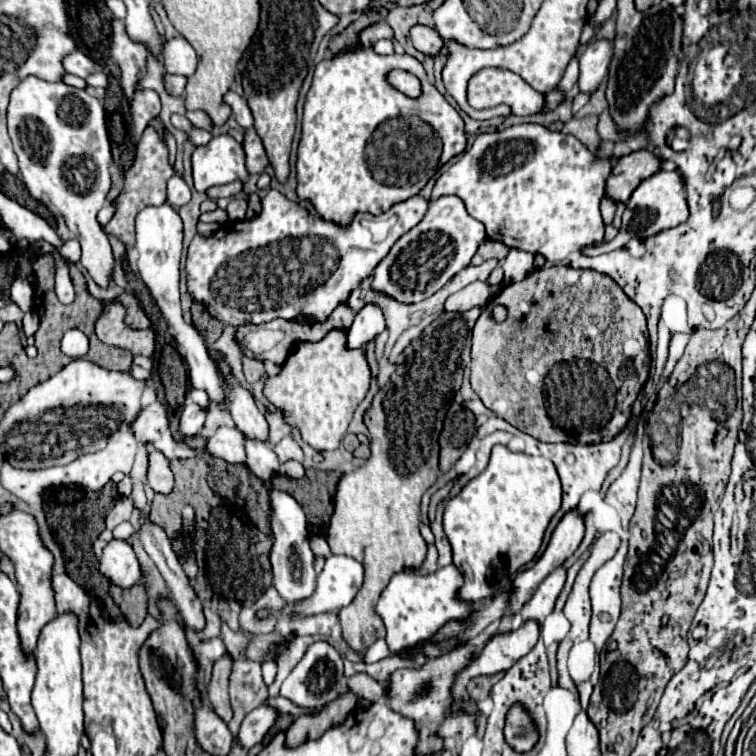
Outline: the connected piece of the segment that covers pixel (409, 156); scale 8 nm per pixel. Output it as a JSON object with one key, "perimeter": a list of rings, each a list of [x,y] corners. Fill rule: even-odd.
{"perimeter":[[[361,47],[361,49],[353,49],[353,51],[345,51],[345,53],[341,53],[341,55],[333,57],[333,59],[329,59],[329,61],[317,63],[317,67],[315,67],[313,83],[311,83],[311,89],[309,89],[309,93],[307,93],[307,99],[305,99],[303,131],[301,131],[299,151],[297,151],[297,181],[299,181],[299,185],[297,185],[297,195],[299,195],[299,199],[303,199],[303,201],[311,201],[311,205],[315,207],[315,211],[317,211],[325,221],[339,223],[339,225],[343,227],[343,225],[351,223],[351,219],[353,219],[357,213],[373,213],[373,215],[377,215],[377,213],[387,211],[391,205],[395,205],[395,203],[399,203],[399,201],[405,201],[405,199],[417,195],[417,193],[427,185],[427,181],[437,173],[437,169],[439,169],[441,165],[445,165],[451,157],[455,157],[455,155],[459,155],[459,153],[465,151],[465,145],[467,145],[467,137],[465,137],[465,131],[463,131],[463,119],[461,119],[459,113],[445,101],[445,97],[427,81],[427,73],[425,73],[423,65],[421,65],[415,57],[411,57],[411,55],[397,55],[397,53],[383,57],[383,55],[373,53],[373,49],[363,49],[363,47]],[[391,69],[407,69],[407,71],[411,71],[413,75],[417,75],[417,77],[421,79],[421,85],[423,85],[423,95],[421,95],[419,99],[409,99],[409,97],[405,97],[403,93],[399,93],[397,89],[393,89],[393,87],[385,81],[385,73],[391,71]],[[369,145],[377,145],[377,147],[379,147],[379,175],[381,175],[381,179],[373,177],[371,167],[369,167],[369,163],[367,163],[367,147],[369,147]]]}

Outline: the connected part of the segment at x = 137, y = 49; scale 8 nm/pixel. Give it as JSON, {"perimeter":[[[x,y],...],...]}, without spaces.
{"perimeter":[[[113,21],[113,39],[111,39],[111,59],[121,71],[121,87],[127,99],[139,89],[139,81],[147,73],[147,49],[139,43],[133,43],[121,21]]]}

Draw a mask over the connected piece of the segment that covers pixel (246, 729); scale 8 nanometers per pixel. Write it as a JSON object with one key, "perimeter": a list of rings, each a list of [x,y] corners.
{"perimeter":[[[261,705],[257,709],[253,709],[241,723],[241,731],[239,731],[239,743],[245,749],[251,749],[253,745],[261,743],[265,733],[275,725],[275,721],[279,719],[279,711],[271,705]]]}

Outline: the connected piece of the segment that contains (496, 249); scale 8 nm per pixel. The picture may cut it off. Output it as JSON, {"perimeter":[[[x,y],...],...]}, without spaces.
{"perimeter":[[[486,239],[478,248],[476,254],[471,260],[472,265],[480,265],[489,258],[503,260],[510,252],[510,248],[499,241]]]}

